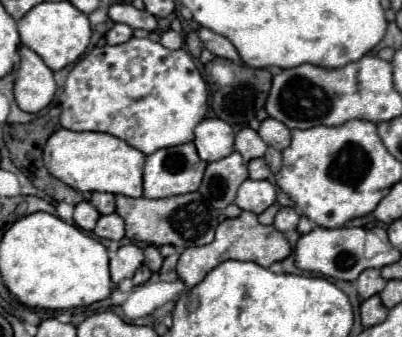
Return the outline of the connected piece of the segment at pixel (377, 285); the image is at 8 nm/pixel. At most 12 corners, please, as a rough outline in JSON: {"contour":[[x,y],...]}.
{"contour":[[380,270],[358,276],[358,294],[366,298],[382,292],[386,280]]}

